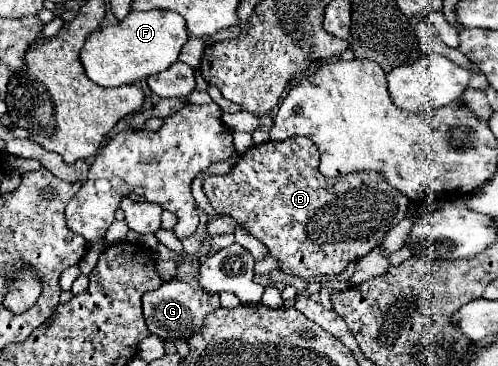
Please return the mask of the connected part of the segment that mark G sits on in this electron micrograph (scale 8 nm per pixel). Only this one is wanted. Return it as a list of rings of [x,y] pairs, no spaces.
[[[169,280],[163,282],[157,290],[145,292],[143,296],[143,316],[147,322],[147,328],[151,334],[157,334],[165,340],[169,338],[179,338],[179,336],[193,336],[195,332],[201,330],[203,326],[203,318],[211,312],[217,310],[219,304],[219,296],[217,294],[209,294],[209,292],[201,292],[201,288],[193,288],[187,282],[179,282],[179,280]]]

